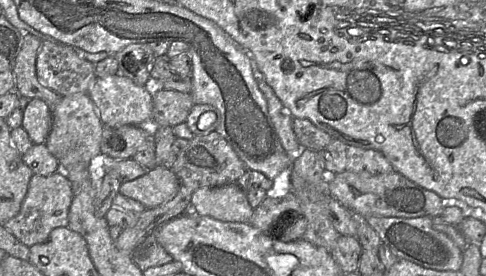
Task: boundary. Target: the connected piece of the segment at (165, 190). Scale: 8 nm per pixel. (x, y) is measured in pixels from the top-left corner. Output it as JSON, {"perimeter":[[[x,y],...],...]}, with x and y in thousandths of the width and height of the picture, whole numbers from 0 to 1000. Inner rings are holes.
{"perimeter":[[[319,601],[290,641],[251,659],[243,699],[313,757],[358,717],[366,688],[368,652],[354,616]]]}

